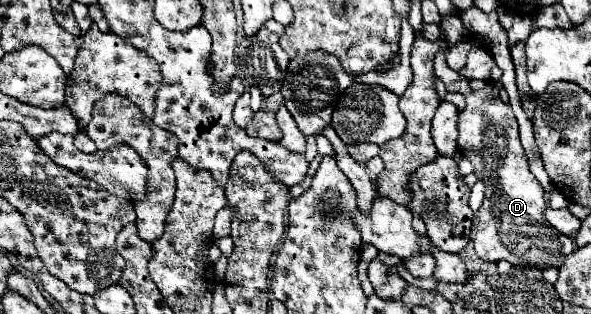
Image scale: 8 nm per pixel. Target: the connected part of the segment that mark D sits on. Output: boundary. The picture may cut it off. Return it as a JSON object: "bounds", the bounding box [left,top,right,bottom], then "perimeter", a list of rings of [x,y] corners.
{"bounds":[435,41,575,270],"perimeter":[[[445,41],[445,47],[436,55],[435,77],[444,82],[448,93],[461,92],[465,96],[465,108],[459,110],[459,152],[475,166],[475,176],[489,186],[489,196],[485,196],[477,212],[477,256],[485,262],[507,260],[515,266],[535,266],[539,270],[561,268],[565,258],[573,254],[575,242],[559,230],[553,230],[545,220],[545,190],[529,170],[511,104],[499,100],[501,81],[491,81],[483,90],[471,90],[469,80],[448,67],[446,54],[450,48],[451,44]]]}

